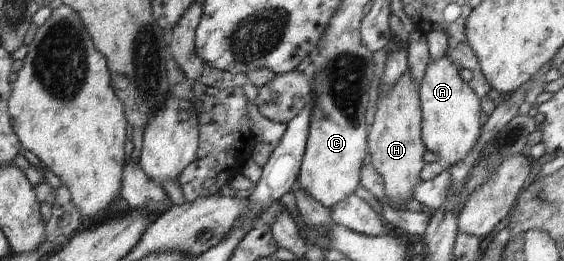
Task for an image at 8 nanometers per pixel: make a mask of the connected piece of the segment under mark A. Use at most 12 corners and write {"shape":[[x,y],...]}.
{"shape":[[446,57],[419,81],[421,140],[447,167],[480,131],[478,98]]}

